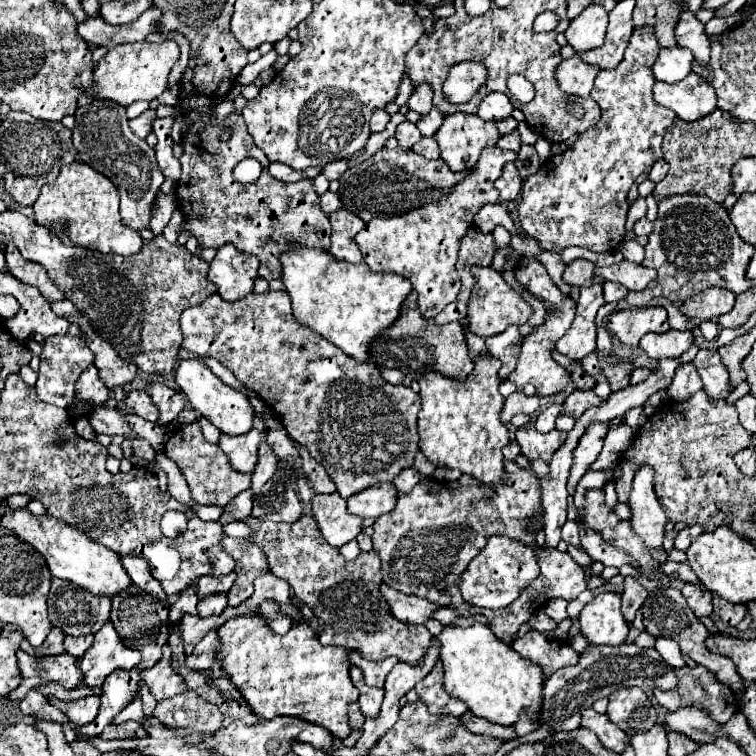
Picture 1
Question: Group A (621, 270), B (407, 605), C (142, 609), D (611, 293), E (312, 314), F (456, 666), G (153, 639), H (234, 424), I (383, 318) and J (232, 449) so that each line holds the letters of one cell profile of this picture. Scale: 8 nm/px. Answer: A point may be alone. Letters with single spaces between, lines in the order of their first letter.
A
B
C G
D
E I
F
H
J

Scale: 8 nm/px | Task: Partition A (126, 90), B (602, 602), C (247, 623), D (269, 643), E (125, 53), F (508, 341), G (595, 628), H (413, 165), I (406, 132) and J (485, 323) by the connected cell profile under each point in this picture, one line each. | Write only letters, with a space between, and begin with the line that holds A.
A E
B G
C D
F
H
I
J

